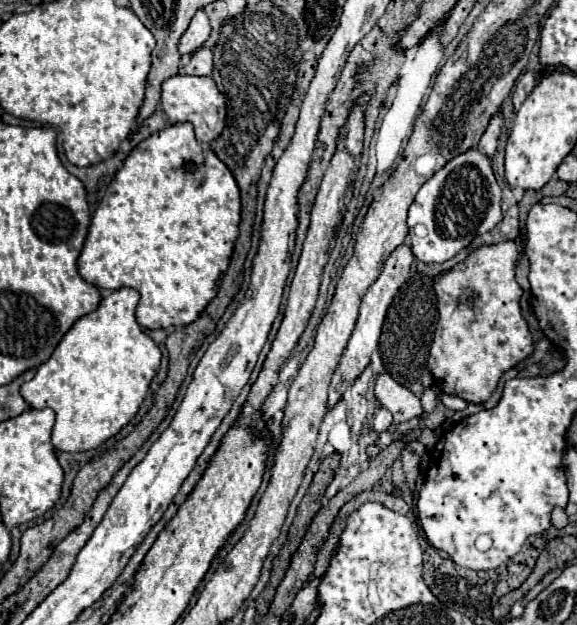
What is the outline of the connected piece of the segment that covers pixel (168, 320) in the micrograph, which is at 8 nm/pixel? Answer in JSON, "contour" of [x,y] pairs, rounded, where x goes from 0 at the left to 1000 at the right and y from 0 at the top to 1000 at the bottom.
{"contour":[[[305,197],[295,200],[281,210],[263,213],[260,219],[253,219],[246,229],[239,229],[225,248],[218,251],[215,264],[205,270],[205,277],[198,280],[198,286],[191,290],[191,296],[180,306],[180,315],[173,318],[156,363],[153,363],[153,376],[142,395],[142,405],[135,411],[135,437],[142,440],[142,446],[170,462],[180,466],[198,466],[208,459],[225,459],[236,462],[243,469],[243,482],[236,491],[236,514],[250,523],[250,526],[298,526],[298,523],[315,523],[333,517],[354,494],[357,488],[374,475],[378,466],[378,453],[395,427],[399,408],[402,408],[402,395],[406,386],[412,379],[412,357],[416,357],[416,306],[412,296],[399,277],[399,270],[371,248],[371,242],[360,232],[350,232],[340,226],[336,219],[336,206],[329,197]]]}

